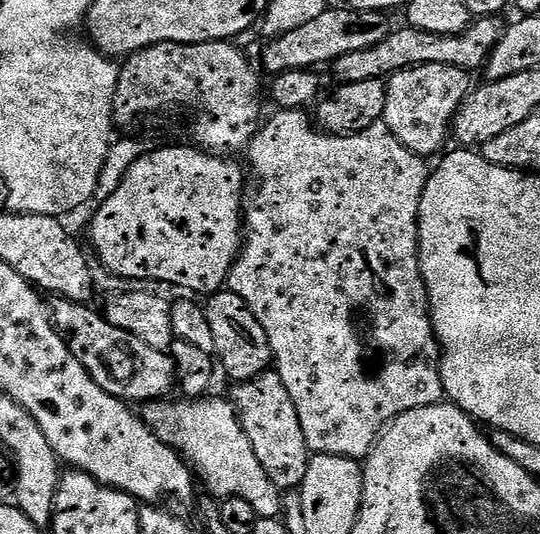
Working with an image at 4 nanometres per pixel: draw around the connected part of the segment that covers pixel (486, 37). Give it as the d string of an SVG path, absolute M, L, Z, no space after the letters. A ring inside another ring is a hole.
M480 16L472 19L471 27L456 36L453 34L433 34L429 30L421 30L410 26L396 27L389 38L385 38L385 42L377 42L377 46L369 46L369 50L356 50L354 54L345 54L341 58L337 58L333 65L336 81L339 84L369 82L370 80L386 81L395 72L400 72L406 68L416 68L417 66L429 66L430 64L457 66L468 74L475 74L478 68L480 71L486 65L487 59L491 56L491 51L497 46L499 39L503 37L505 24L504 21L501 21L502 19L499 16Z

